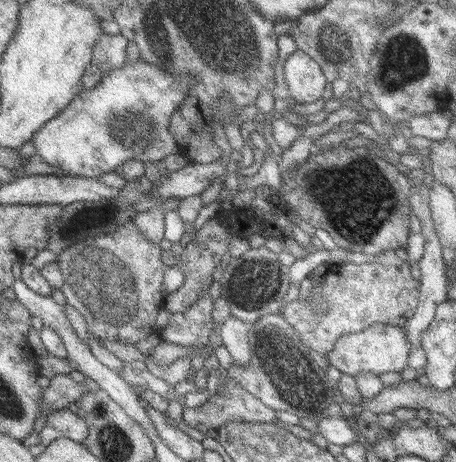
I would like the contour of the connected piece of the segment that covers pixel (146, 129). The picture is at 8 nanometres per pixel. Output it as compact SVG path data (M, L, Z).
M142 59L138 62L126 60L123 67L103 75L93 89L80 92L57 117L47 121L35 132L32 142L36 154L49 165L59 167L61 171L57 175L89 179L113 173L123 162L132 159L157 163L166 155L179 154L180 148L169 131L168 119L181 105L191 84L192 77L188 75L173 75Z

